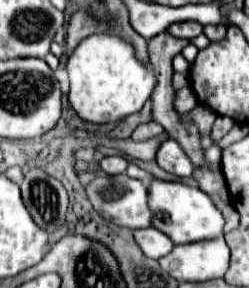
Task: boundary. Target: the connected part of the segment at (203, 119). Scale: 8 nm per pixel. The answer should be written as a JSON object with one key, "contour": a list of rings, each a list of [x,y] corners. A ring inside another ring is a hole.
{"contour":[[[197,108],[197,110],[191,110],[183,116],[183,120],[189,120],[193,122],[197,128],[199,128],[199,134],[201,136],[207,136],[211,132],[211,126],[213,126],[213,120],[215,120],[215,112],[211,112],[209,108]]]}

